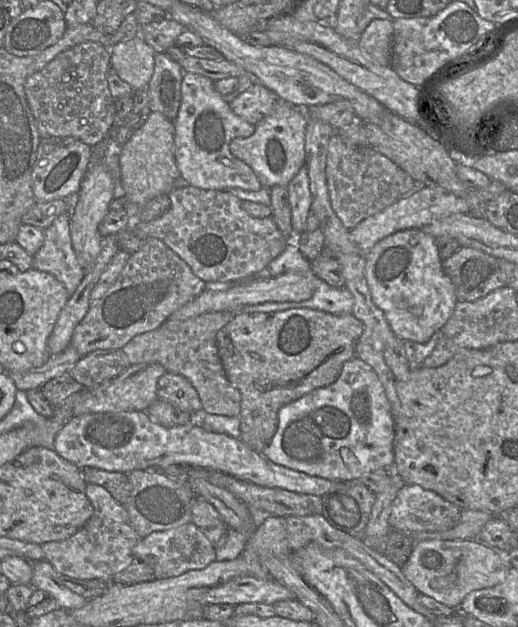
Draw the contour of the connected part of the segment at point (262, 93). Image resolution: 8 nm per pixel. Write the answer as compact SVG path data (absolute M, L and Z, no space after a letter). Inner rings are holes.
M254 83L231 102L235 115L253 125L267 117L280 98L261 83Z

